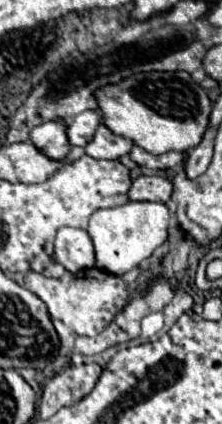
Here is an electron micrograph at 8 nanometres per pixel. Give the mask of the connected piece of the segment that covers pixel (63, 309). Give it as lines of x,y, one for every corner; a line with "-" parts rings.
97,267
83,269
77,273
65,271
65,275
59,279
45,277
35,271
27,271
25,287
33,291
47,305
51,317
61,319
77,335
87,335
87,337
99,335
115,319
115,315
123,309
123,305
129,299
129,289
123,283
123,279
117,275
105,273
103,269
97,269

